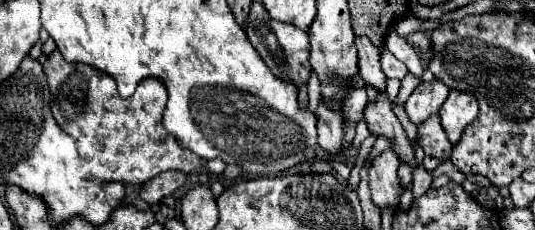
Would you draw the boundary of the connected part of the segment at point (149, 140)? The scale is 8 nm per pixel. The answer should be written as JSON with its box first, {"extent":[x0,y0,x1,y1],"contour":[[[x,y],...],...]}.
{"extent":[43,50,203,184],"contour":[[[55,50],[49,54],[43,64],[47,76],[47,86],[51,92],[51,114],[55,122],[67,132],[79,150],[83,162],[91,162],[91,178],[101,182],[123,182],[123,184],[145,184],[165,170],[181,170],[185,174],[203,170],[201,160],[191,152],[183,150],[178,140],[169,134],[163,126],[163,110],[167,104],[167,90],[159,78],[145,78],[131,98],[119,98],[113,78],[95,70],[87,64],[71,64],[63,60],[61,52]]]}

